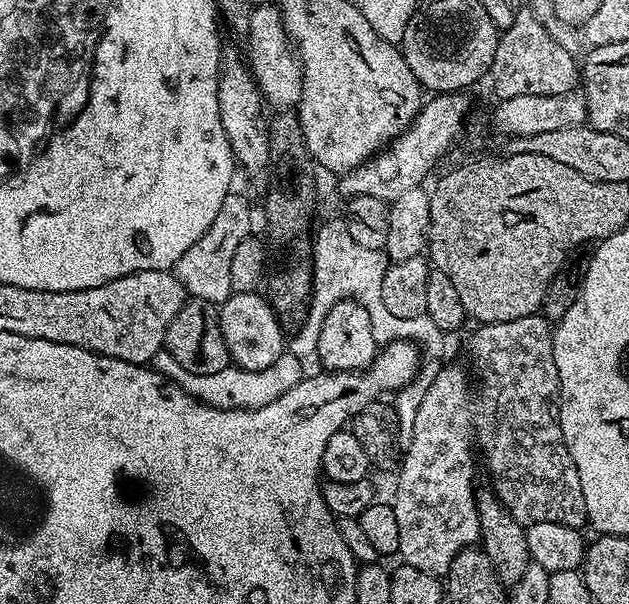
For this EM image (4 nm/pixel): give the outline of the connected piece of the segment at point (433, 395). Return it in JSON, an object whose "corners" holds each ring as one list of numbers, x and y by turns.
{"corners":[[536,313,517,321,488,323,478,328,479,332,471,339,471,363,479,378,475,387,471,387,470,377,461,368,449,365,443,365,429,385,416,421,409,426,411,444,403,455,403,463,401,459,393,498,397,529,401,532,399,555,406,566,443,577,449,565,453,565,453,557,457,557,457,553,480,542,475,504,475,459,471,456,475,443,479,443,483,450,495,494,519,523,530,525,537,521,553,521,576,529,587,523,577,465,573,465,573,457,569,457,559,424,559,378,553,361,553,327,541,316]]}

